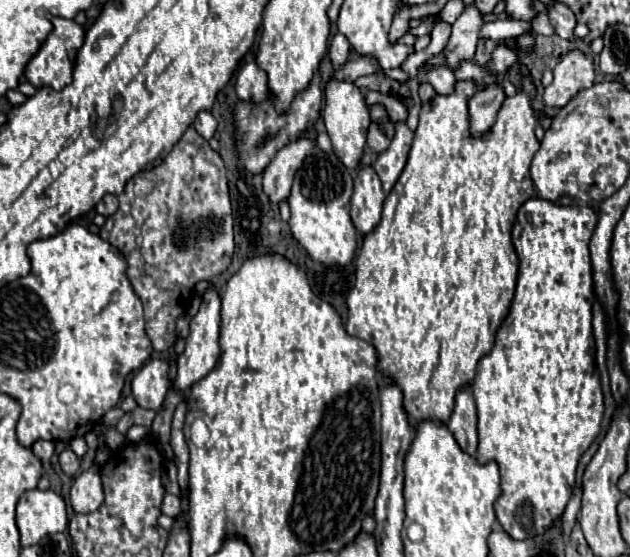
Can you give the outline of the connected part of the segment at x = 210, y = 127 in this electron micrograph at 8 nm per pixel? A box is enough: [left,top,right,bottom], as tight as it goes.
[192,112,216,140]

